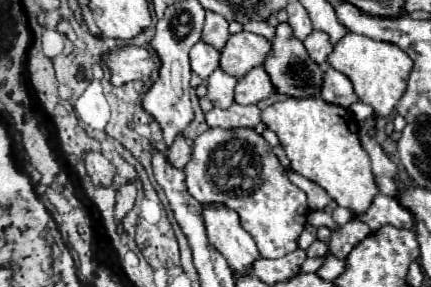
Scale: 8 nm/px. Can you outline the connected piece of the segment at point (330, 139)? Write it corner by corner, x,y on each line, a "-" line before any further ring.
285,99
263,109
261,121
279,137
279,145
285,149
289,165
295,173
321,185
329,193
329,197
337,201
339,207
347,207
353,213
361,213
365,211
365,207
369,207
369,203
377,195
377,185
371,173
371,159
359,141
359,125
349,109
325,103
323,99

